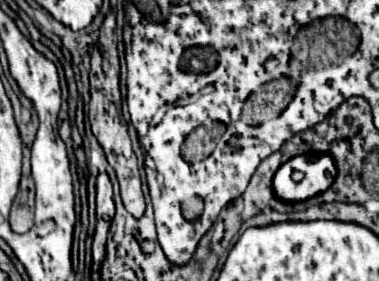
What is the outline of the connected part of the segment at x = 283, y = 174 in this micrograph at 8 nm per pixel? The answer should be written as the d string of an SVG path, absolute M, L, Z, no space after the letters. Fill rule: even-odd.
M299 155L279 167L273 179L273 191L285 203L299 203L327 191L335 175L337 171L329 155Z

